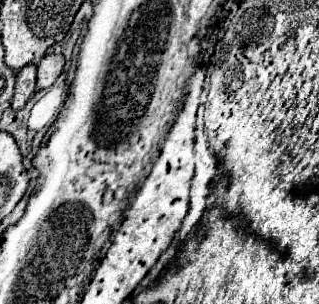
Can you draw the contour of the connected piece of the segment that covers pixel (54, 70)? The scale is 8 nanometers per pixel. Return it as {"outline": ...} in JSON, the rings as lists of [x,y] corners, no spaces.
{"outline":[[[46,53],[40,63],[38,63],[38,81],[36,87],[38,89],[48,89],[54,85],[54,81],[58,79],[58,75],[64,69],[64,57],[56,55],[56,53]]]}

